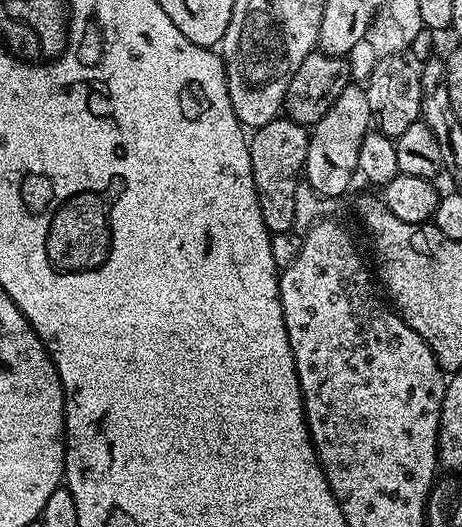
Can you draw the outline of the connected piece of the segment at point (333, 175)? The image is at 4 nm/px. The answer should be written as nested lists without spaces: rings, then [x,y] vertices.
[[[347,86],[343,90],[343,94],[339,94],[339,98],[335,98],[335,106],[331,106],[331,110],[327,110],[327,114],[323,114],[323,118],[319,118],[319,122],[312,125],[309,132],[303,180],[306,185],[309,183],[321,196],[341,196],[348,190],[349,183],[352,182],[353,176],[355,177],[357,172],[361,140],[371,130],[371,117],[365,97],[365,88],[361,86],[355,86],[359,88],[353,87]]]

